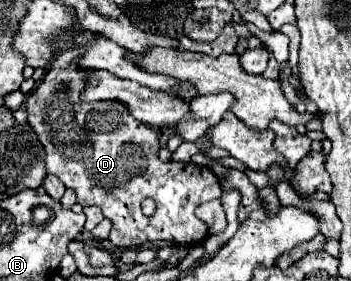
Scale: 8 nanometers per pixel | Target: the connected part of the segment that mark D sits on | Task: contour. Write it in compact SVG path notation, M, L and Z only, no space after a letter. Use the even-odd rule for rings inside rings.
M79 49L57 51L55 57L53 57L53 61L51 61L51 65L49 65L49 69L47 69L47 73L43 75L41 83L27 95L27 101L25 101L25 107L27 107L27 113L29 113L29 125L31 125L31 129L37 133L37 137L39 137L39 141L43 143L43 149L45 149L45 165L47 165L47 171L53 173L53 175L57 175L57 177L63 181L63 185L65 185L67 189L73 189L73 191L77 193L77 203L79 203L79 205L83 205L83 207L85 207L85 205L97 205L97 207L103 211L103 215L113 223L113 229L111 229L111 233L109 233L109 241L111 241L115 247L121 247L121 249L139 249L139 247L143 247L143 245L147 245L147 243L153 243L153 241L167 241L167 243L173 243L173 245L179 245L179 247L183 247L183 245L189 247L189 245L203 243L205 237L209 235L209 233L207 233L209 229L207 229L207 223L205 223L205 221L201 221L201 219L195 217L195 209L197 209L201 203L205 203L205 201L211 201L211 199L219 199L219 197L221 197L221 183L219 183L219 179L215 177L215 173L213 173L211 169L199 167L199 165L195 165L195 163L183 163L181 167L180 164L173 163L171 165L172 167L170 167L170 162L164 163L161 161L161 159L157 157L157 153L159 153L159 135L157 135L151 127L147 127L147 125L135 121L135 119L131 117L131 113L127 113L127 109L125 109L121 103L117 103L117 101L83 103L83 101L81 101L83 71L79 71L79 69L77 69L77 63L75 63L79 57L81 57L81 51L79 51ZM147 197L151 197L151 199L157 203L157 211L155 211L153 217L145 217L145 215L141 213L141 201L147 199Z

